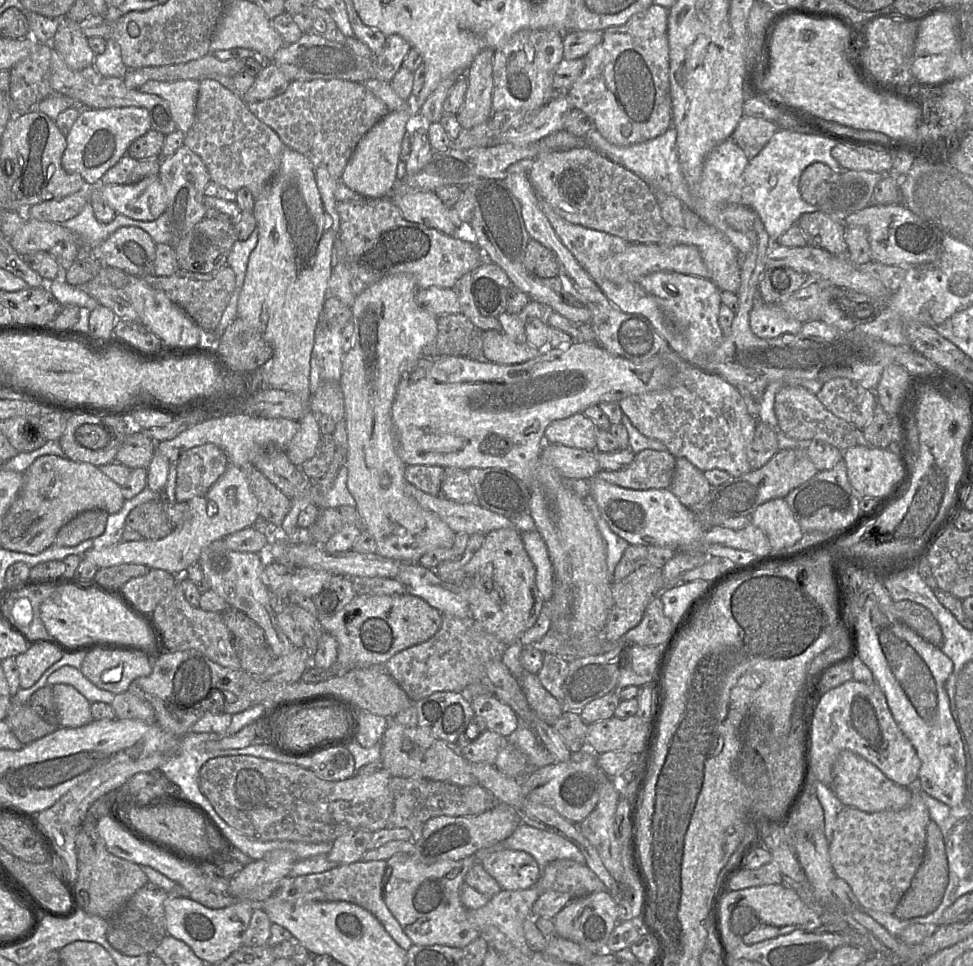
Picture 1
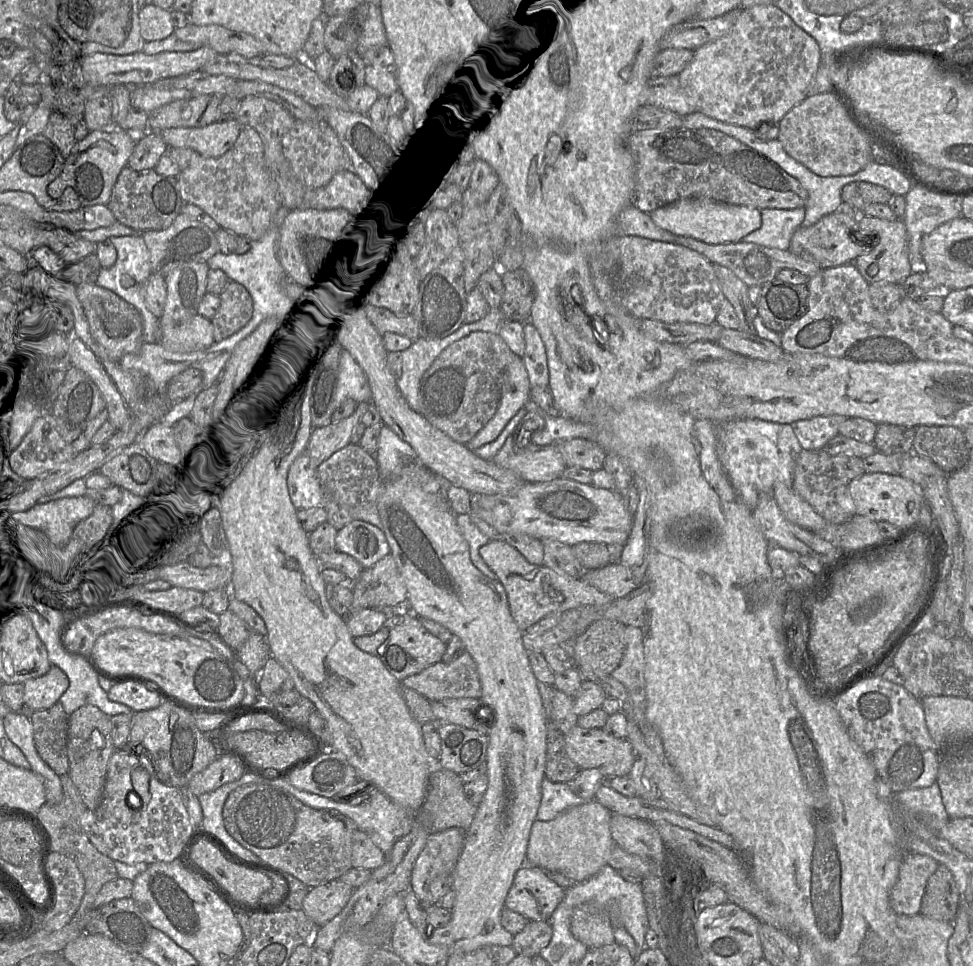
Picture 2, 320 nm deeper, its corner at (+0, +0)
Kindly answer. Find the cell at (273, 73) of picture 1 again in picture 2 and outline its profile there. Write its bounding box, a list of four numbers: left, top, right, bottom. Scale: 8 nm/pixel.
[159,119,242,158]

